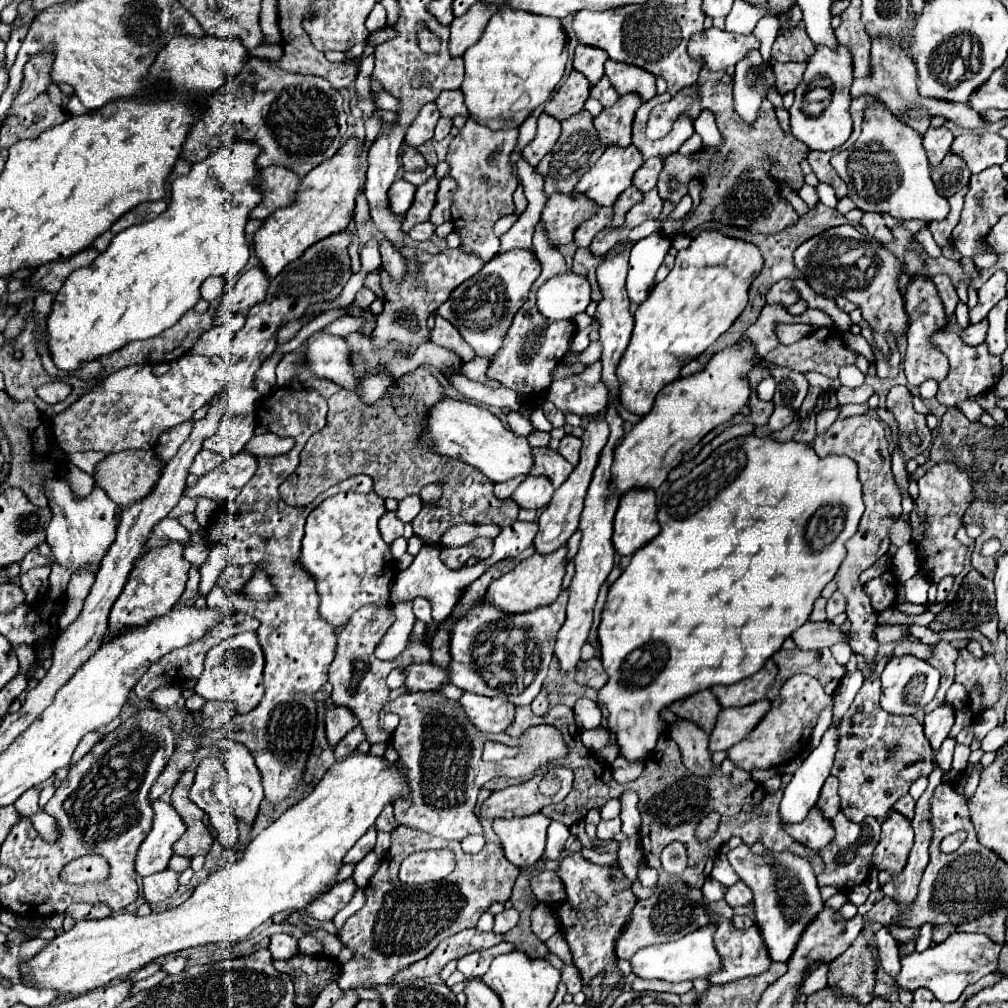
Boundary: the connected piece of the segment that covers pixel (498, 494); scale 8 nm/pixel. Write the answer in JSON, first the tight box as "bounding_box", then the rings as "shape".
{"bounding_box":[493,476,525,500],"shape":[[[519,476],[519,478],[515,478],[515,480],[509,480],[509,482],[501,482],[501,484],[495,484],[495,488],[493,488],[493,492],[495,492],[495,498],[499,498],[499,500],[505,500],[505,498],[509,498],[513,492],[515,492],[515,488],[521,484],[521,480],[523,480],[525,476]]]}

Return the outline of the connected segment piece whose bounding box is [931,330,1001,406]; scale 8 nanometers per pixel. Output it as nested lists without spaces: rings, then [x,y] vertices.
[[[939,330],[931,336],[931,346],[937,348],[939,352],[943,352],[951,364],[949,376],[943,380],[943,384],[939,384],[939,390],[935,396],[939,400],[939,404],[943,404],[943,406],[955,406],[957,402],[961,402],[969,396],[977,396],[985,390],[991,390],[995,386],[995,382],[1001,378],[1001,358],[989,356],[985,344],[971,348],[959,340],[957,332]]]

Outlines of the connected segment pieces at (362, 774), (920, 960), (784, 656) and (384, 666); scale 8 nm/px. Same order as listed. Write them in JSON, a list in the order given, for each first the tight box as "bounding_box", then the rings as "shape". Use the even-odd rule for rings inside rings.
[{"bounding_box":[21,754,407,998],"shape":[[[351,754],[341,762],[335,762],[315,790],[299,804],[287,808],[277,820],[273,820],[243,852],[241,860],[227,864],[211,872],[181,906],[167,912],[151,912],[149,916],[137,916],[127,912],[115,912],[103,920],[77,922],[69,932],[55,936],[55,940],[41,950],[35,958],[21,964],[25,980],[33,980],[37,988],[55,988],[59,998],[77,996],[79,992],[91,992],[109,984],[115,978],[123,978],[159,956],[167,956],[185,948],[211,944],[211,942],[237,942],[249,936],[257,926],[269,920],[277,912],[303,910],[311,900],[319,898],[327,884],[337,876],[345,852],[375,824],[375,818],[385,804],[393,804],[395,798],[407,796],[407,782],[397,766],[389,766],[385,758],[371,754]]]},{"bounding_box":[893,934,1001,1002],"shape":[[[951,934],[945,942],[931,946],[923,952],[899,954],[901,956],[901,972],[895,976],[893,984],[897,990],[915,992],[917,988],[927,988],[941,1002],[955,1002],[963,994],[969,984],[975,984],[985,974],[991,974],[997,968],[1001,946],[987,940],[983,934]]]},{"bounding_box":[767,648,845,700],"shape":[[[829,648],[823,650],[811,650],[811,652],[799,652],[799,650],[779,650],[773,654],[773,662],[779,668],[779,674],[767,692],[767,700],[775,698],[775,686],[783,686],[783,682],[795,674],[809,674],[813,678],[819,678],[825,694],[833,694],[845,674],[845,666],[839,666],[835,658],[831,656]]]},{"bounding_box":[329,604,431,744],"shape":[[[365,604],[363,608],[359,608],[351,616],[345,630],[339,632],[337,654],[335,654],[335,660],[329,666],[329,682],[333,684],[333,694],[331,694],[333,704],[343,706],[343,708],[347,708],[355,714],[355,718],[363,726],[367,740],[371,744],[379,744],[379,742],[389,740],[389,734],[379,726],[379,712],[385,706],[389,692],[391,692],[389,686],[385,684],[389,672],[393,668],[405,668],[405,666],[411,666],[411,664],[423,664],[423,662],[431,660],[429,646],[417,642],[413,634],[409,638],[407,648],[395,660],[385,662],[385,660],[379,660],[375,656],[375,648],[381,642],[381,638],[385,636],[385,632],[391,628],[393,620],[395,620],[393,608],[387,608],[383,604]]]}]

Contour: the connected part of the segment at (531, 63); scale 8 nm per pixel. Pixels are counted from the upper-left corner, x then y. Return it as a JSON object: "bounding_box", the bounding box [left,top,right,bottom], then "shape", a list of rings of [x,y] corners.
{"bounding_box":[461,8,569,130],"shape":[[[503,8],[503,12],[495,12],[487,22],[477,44],[473,44],[463,54],[465,78],[461,84],[461,92],[465,98],[469,118],[491,130],[519,128],[527,120],[527,116],[551,96],[551,92],[555,90],[555,86],[559,84],[565,72],[567,60],[569,60],[567,42],[559,20],[547,16],[543,18],[527,12],[511,12],[511,8]]]}

